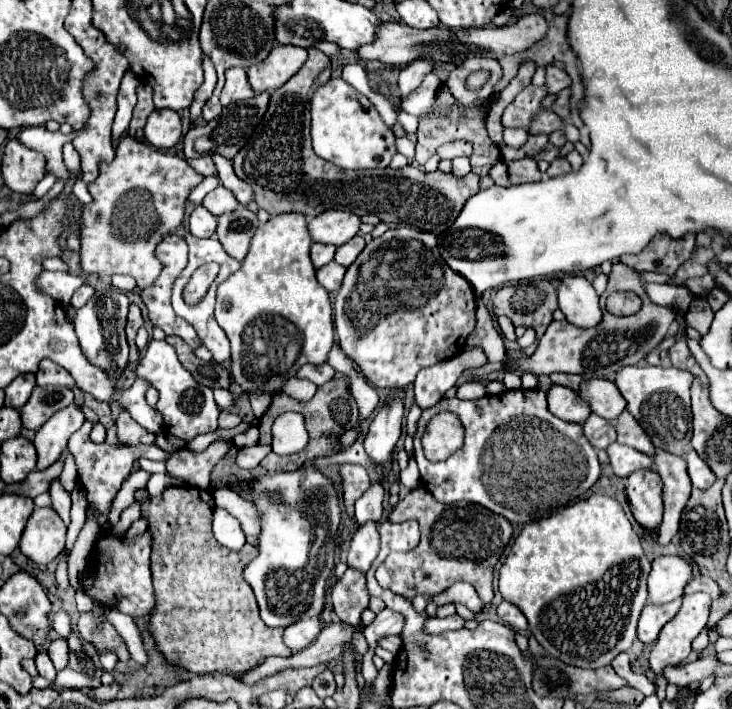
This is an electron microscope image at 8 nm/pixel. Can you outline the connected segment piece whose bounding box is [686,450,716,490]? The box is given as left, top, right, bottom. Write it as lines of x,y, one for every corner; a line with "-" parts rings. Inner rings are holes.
690,450
686,454
686,462
688,462
688,474
692,480
694,488
710,488
716,482
716,476
712,474
712,470
708,470
708,464
694,452

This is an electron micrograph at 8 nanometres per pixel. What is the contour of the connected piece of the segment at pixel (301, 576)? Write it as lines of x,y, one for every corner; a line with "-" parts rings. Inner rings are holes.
298,468
294,472
262,474
250,482
248,490
238,492
240,498
252,502
260,512
260,534
258,534
258,556
244,568
242,576
256,594
260,606
260,618
266,626
290,626
302,618
320,616
324,610
324,588
334,570
334,550
338,544
338,528
342,520
340,494
318,468

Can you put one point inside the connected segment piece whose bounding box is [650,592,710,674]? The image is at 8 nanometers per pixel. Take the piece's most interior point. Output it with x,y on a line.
673,645

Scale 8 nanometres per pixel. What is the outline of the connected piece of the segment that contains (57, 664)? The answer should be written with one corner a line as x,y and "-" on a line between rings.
58,638
58,640
54,640
54,642
50,642
50,646
48,646
48,656
50,656
50,660
54,662
54,668
56,670
64,670
64,668
68,668
68,664
70,664
70,648
68,648
68,644
66,644
66,640
64,638

